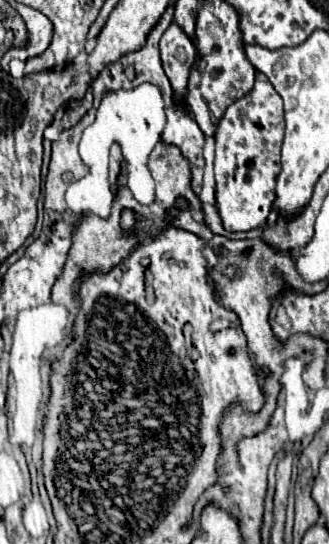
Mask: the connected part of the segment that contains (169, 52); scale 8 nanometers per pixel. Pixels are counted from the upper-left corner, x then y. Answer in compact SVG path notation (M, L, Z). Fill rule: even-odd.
M173 22L161 38L161 62L173 86L173 98L181 100L181 104L185 104L189 72L197 60L199 60L197 48L185 36L185 32L181 32L181 28Z

